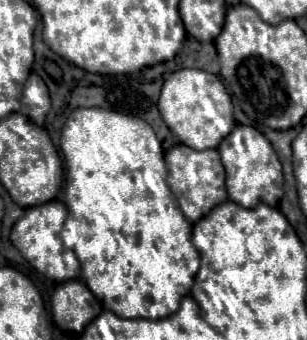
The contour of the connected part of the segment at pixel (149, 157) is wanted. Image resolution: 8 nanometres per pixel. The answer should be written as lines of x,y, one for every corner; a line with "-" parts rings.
77,108
63,126
60,150
67,164
65,206
69,220
61,238
81,262
83,282
105,310
123,318
159,320
177,312
179,300
193,286
199,270
199,252
191,244
191,224
185,220
165,182
165,154
153,128
141,118
103,108

